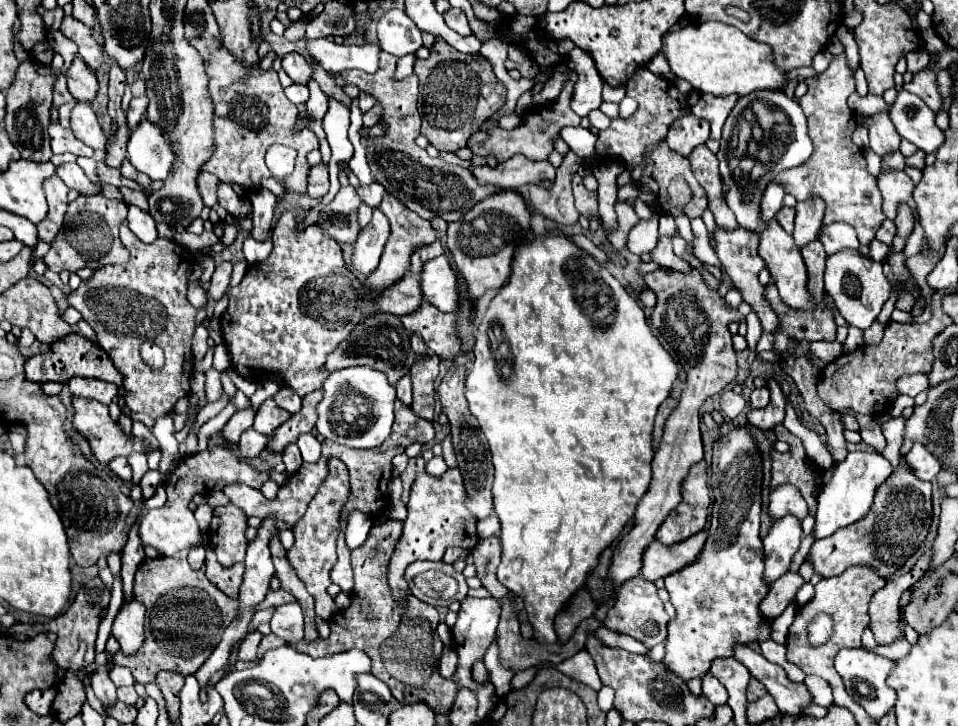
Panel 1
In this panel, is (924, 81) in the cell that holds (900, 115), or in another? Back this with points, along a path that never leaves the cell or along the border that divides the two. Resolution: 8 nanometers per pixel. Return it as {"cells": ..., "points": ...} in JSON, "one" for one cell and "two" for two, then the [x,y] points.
{"cells":"two","points":[[905,89],[907,92],[919,96],[936,113]]}

